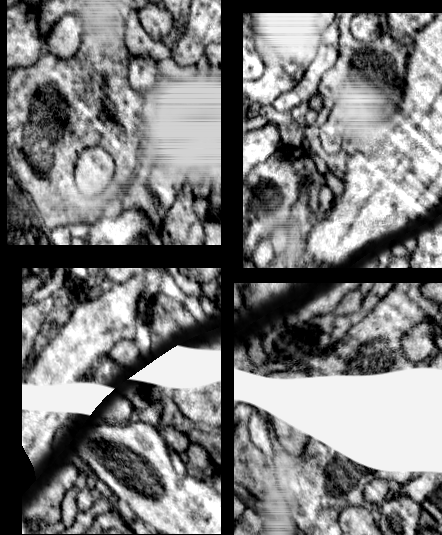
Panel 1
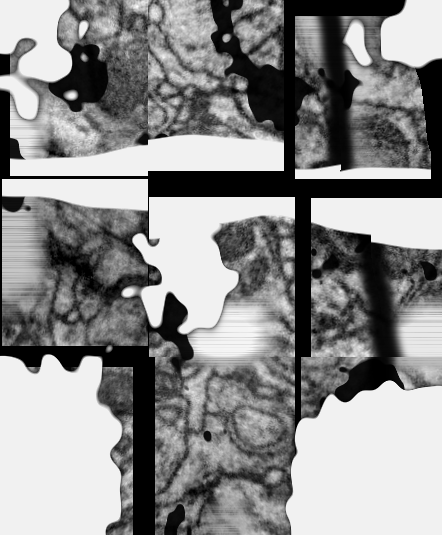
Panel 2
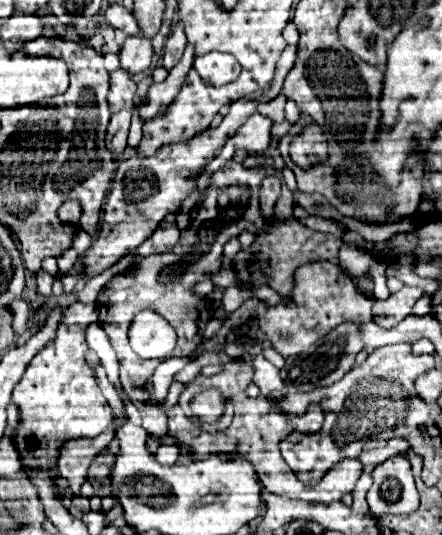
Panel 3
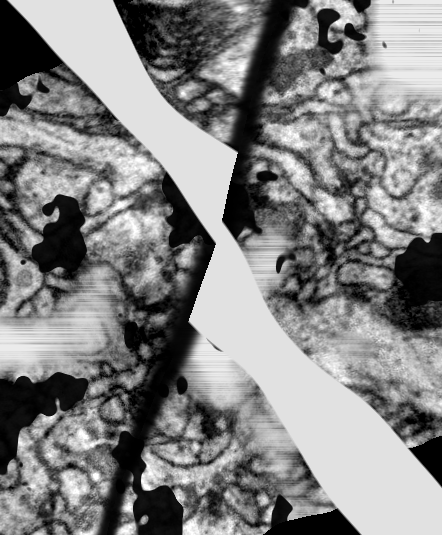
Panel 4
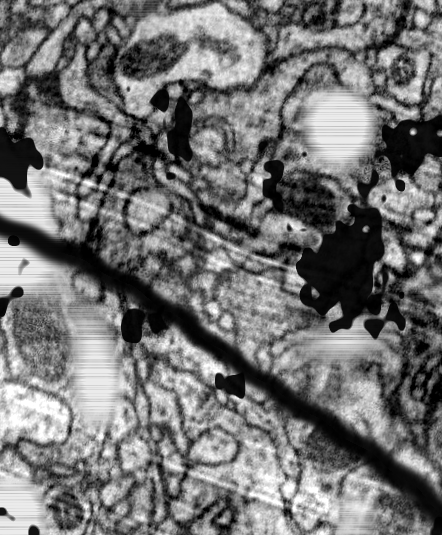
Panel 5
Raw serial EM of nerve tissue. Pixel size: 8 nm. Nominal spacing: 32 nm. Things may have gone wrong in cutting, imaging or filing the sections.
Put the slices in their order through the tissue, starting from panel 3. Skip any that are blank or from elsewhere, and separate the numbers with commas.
3, 5, 2, 4, 1

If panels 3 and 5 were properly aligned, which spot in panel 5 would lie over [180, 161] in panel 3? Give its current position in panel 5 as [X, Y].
[189, 349]

